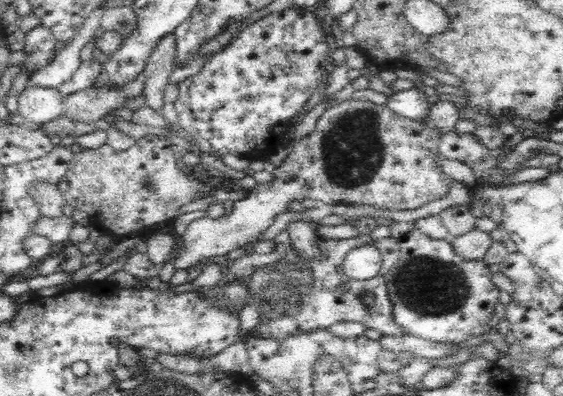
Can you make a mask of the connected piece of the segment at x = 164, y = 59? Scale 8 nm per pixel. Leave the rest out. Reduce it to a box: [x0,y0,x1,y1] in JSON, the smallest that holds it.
[142,32,175,113]

